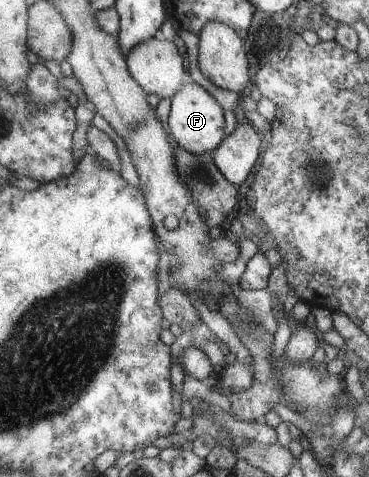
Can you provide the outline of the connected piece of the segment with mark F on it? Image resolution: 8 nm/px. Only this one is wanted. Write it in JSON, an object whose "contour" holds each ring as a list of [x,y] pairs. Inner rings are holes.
{"contour":[[[190,81],[183,85],[182,89],[171,99],[171,110],[167,125],[178,145],[190,153],[202,155],[212,153],[226,139],[225,115],[225,109],[204,87]]]}

